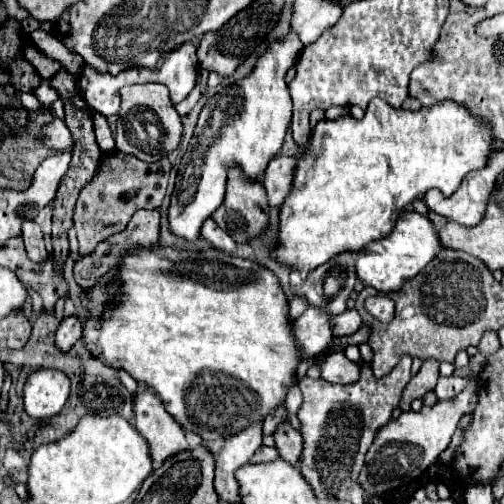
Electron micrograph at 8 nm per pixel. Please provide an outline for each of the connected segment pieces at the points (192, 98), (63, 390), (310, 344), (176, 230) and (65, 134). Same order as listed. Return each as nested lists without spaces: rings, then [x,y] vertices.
[[[194,88],[194,92],[186,98],[186,100],[182,100],[180,104],[176,104],[176,110],[178,110],[178,114],[180,116],[186,116],[194,106],[196,106],[196,102],[200,100],[200,90],[198,88]]]
[[[40,368],[34,370],[24,386],[24,408],[36,418],[44,420],[58,414],[70,396],[70,378],[62,370]]]
[[[308,306],[306,312],[294,320],[294,336],[302,348],[304,358],[312,358],[324,352],[324,348],[334,340],[332,336],[332,314],[322,314]]]
[[[296,32],[274,42],[264,56],[258,58],[250,76],[236,82],[242,94],[242,110],[238,114],[238,94],[216,94],[210,98],[198,118],[192,142],[178,168],[176,186],[170,198],[168,224],[176,238],[196,242],[200,238],[202,222],[222,206],[226,196],[226,178],[230,168],[238,168],[248,180],[260,180],[268,162],[280,152],[290,116],[292,102],[284,82],[286,72],[302,54],[302,42]]]
[[[54,120],[44,126],[46,126],[46,138],[40,140],[42,146],[52,150],[66,150],[72,146],[72,134],[62,120]]]

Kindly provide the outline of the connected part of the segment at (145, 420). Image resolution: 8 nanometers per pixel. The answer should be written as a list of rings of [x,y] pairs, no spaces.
[[[140,390],[134,396],[132,406],[136,416],[134,426],[150,444],[154,466],[160,466],[168,456],[188,448],[182,426],[170,418],[170,412],[164,410],[164,402],[158,398],[158,394],[154,394],[154,390]]]

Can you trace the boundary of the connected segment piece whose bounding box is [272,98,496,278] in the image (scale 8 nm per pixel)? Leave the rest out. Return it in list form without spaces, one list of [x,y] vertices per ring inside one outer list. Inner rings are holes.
[[[374,98],[362,120],[342,116],[318,122],[310,136],[310,146],[314,150],[310,156],[314,156],[314,162],[308,168],[302,158],[296,166],[294,188],[280,208],[280,246],[272,256],[280,264],[298,268],[302,278],[306,278],[308,270],[340,252],[360,252],[366,244],[388,236],[398,214],[430,188],[438,188],[446,196],[454,194],[468,172],[486,166],[494,152],[494,142],[496,138],[490,122],[470,114],[466,106],[458,106],[456,102],[438,102],[430,108],[410,112],[402,108],[396,110],[382,98]]]

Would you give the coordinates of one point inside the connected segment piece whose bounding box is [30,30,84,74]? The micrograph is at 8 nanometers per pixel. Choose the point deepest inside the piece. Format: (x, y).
(48, 43)

